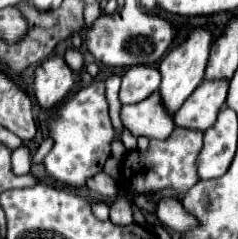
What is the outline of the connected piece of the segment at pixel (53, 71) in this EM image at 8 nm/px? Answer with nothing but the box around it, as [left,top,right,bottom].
[34,57,74,111]

